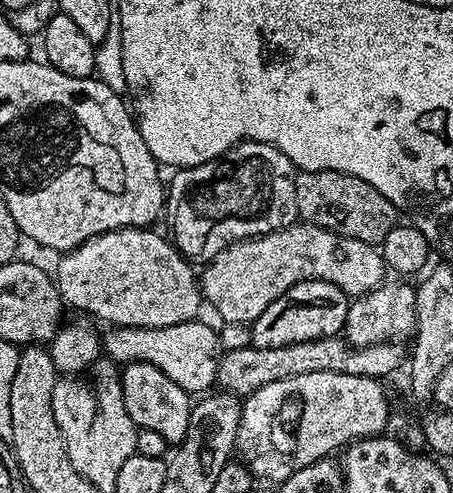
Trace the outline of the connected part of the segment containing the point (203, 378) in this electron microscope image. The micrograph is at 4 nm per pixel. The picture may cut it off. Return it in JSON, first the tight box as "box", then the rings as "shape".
{"box":[101,319,221,395],"shape":[[[203,319],[177,323],[173,327],[165,327],[164,329],[124,329],[122,327],[111,327],[106,331],[108,333],[104,332],[101,337],[103,353],[112,362],[148,361],[153,363],[155,367],[165,371],[165,375],[169,375],[169,379],[173,379],[173,383],[177,383],[177,387],[181,387],[186,393],[192,395],[206,394],[216,384],[221,356],[219,334],[214,328],[210,329],[203,322]]]}

